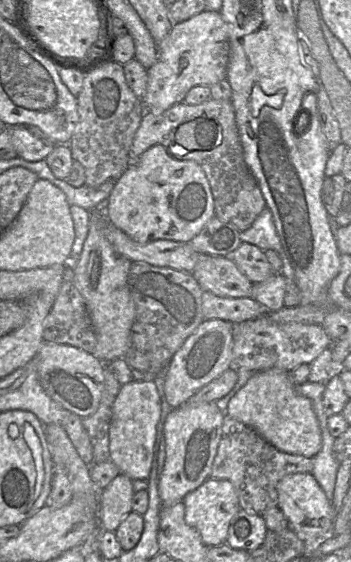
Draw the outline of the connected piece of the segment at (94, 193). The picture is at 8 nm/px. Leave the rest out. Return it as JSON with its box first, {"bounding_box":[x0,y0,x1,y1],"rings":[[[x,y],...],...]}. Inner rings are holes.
{"bounding_box":[56,178,115,211],"rings":[[[56,178],[56,185],[67,197],[69,205],[77,205],[88,211],[96,210],[105,204],[115,180],[108,180],[98,187],[90,187],[84,184],[81,187],[73,187],[66,180]]]}

